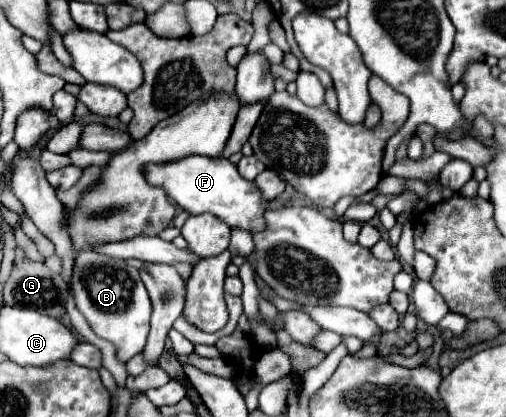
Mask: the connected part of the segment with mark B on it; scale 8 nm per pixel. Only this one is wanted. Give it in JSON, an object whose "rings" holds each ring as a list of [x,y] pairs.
{"rings":[[[96,250],[78,252],[70,278],[70,294],[90,328],[116,346],[116,356],[122,362],[128,362],[134,354],[144,350],[150,332],[152,306],[136,268],[120,258],[108,258]]]}

